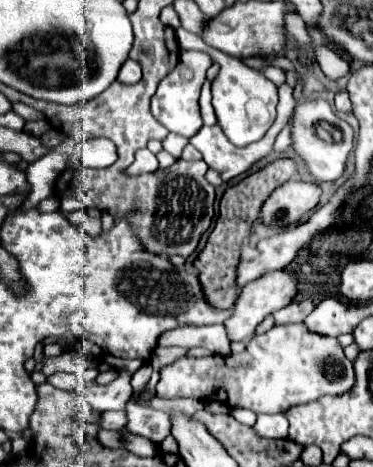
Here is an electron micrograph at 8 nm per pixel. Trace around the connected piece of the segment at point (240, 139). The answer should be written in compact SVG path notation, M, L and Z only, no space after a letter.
M182 27L175 30L175 34L181 50L204 51L221 66L217 78L211 84L211 94L213 94L211 104L215 108L217 124L223 128L229 142L233 142L237 146L247 146L251 142L257 142L275 120L277 86L269 78L265 78L265 74L261 70L253 70L247 64L243 64L241 60L237 60L217 48L209 48L209 44L206 44L199 36L187 32Z

